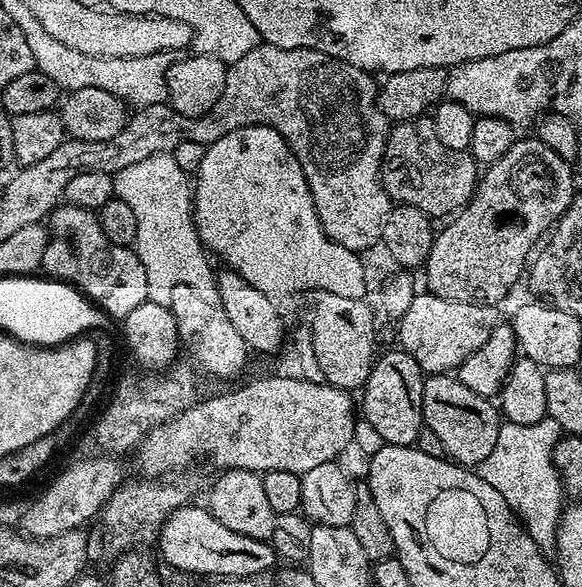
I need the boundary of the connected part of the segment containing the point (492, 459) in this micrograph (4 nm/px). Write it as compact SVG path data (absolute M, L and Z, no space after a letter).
M543 418L538 420L538 424L505 421L500 427L498 441L490 451L490 456L486 456L486 460L482 460L478 467L480 478L504 497L524 531L545 552L555 547L556 530L561 522L564 498L566 499L564 483L553 458L553 451L561 437L560 425L553 418Z

